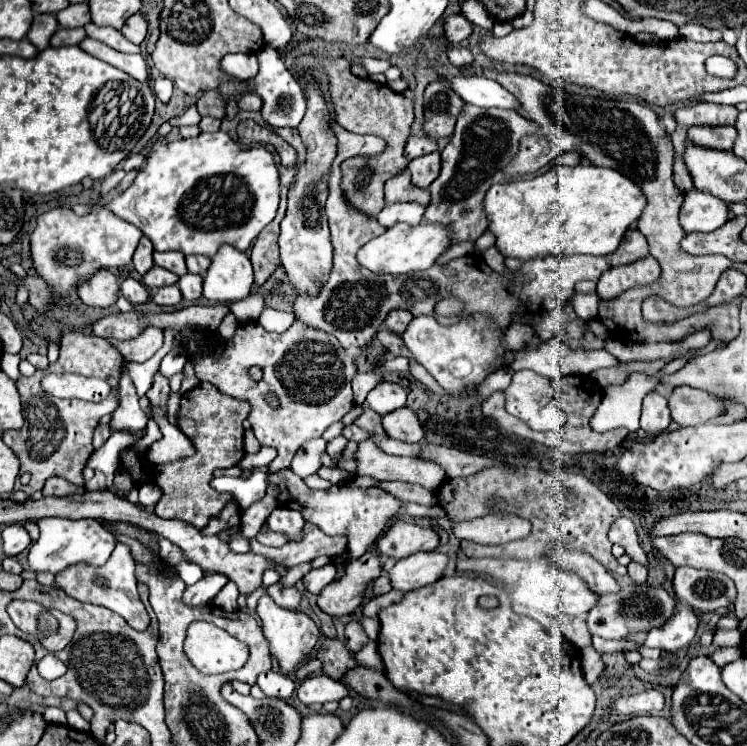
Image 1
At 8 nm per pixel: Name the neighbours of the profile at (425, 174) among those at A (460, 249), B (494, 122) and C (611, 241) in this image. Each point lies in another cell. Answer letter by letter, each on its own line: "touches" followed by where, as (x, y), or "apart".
A: apart
B: touches (439, 171)
C: apart

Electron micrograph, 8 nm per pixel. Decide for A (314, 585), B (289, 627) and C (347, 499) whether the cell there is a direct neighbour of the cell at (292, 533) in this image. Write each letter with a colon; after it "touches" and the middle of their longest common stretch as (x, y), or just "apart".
A: apart
B: apart
C: touches (294, 509)

